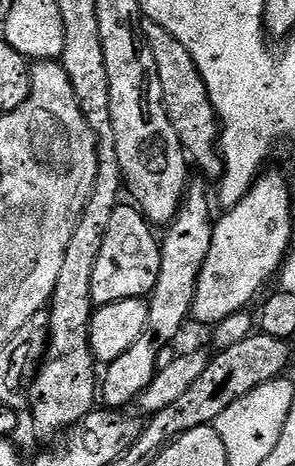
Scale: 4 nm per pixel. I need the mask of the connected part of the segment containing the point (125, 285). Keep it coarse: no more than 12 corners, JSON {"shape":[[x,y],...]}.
{"shape":[[115,207],[93,268],[96,307],[154,290],[161,242]]}

